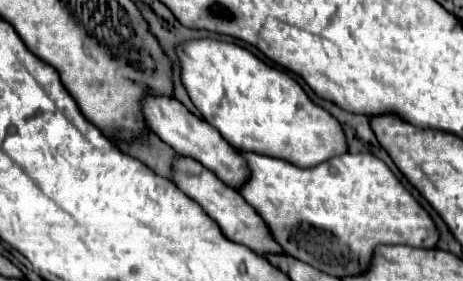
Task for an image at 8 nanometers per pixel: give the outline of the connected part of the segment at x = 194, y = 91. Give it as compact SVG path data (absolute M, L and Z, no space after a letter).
M198 38L176 44L176 56L180 60L182 86L186 88L192 104L198 108L202 118L212 124L234 148L284 158L292 164L298 164L300 168L320 164L326 158L346 152L346 138L338 120L330 116L324 108L316 106L294 78L290 78L282 70L268 66L250 50L232 42Z

